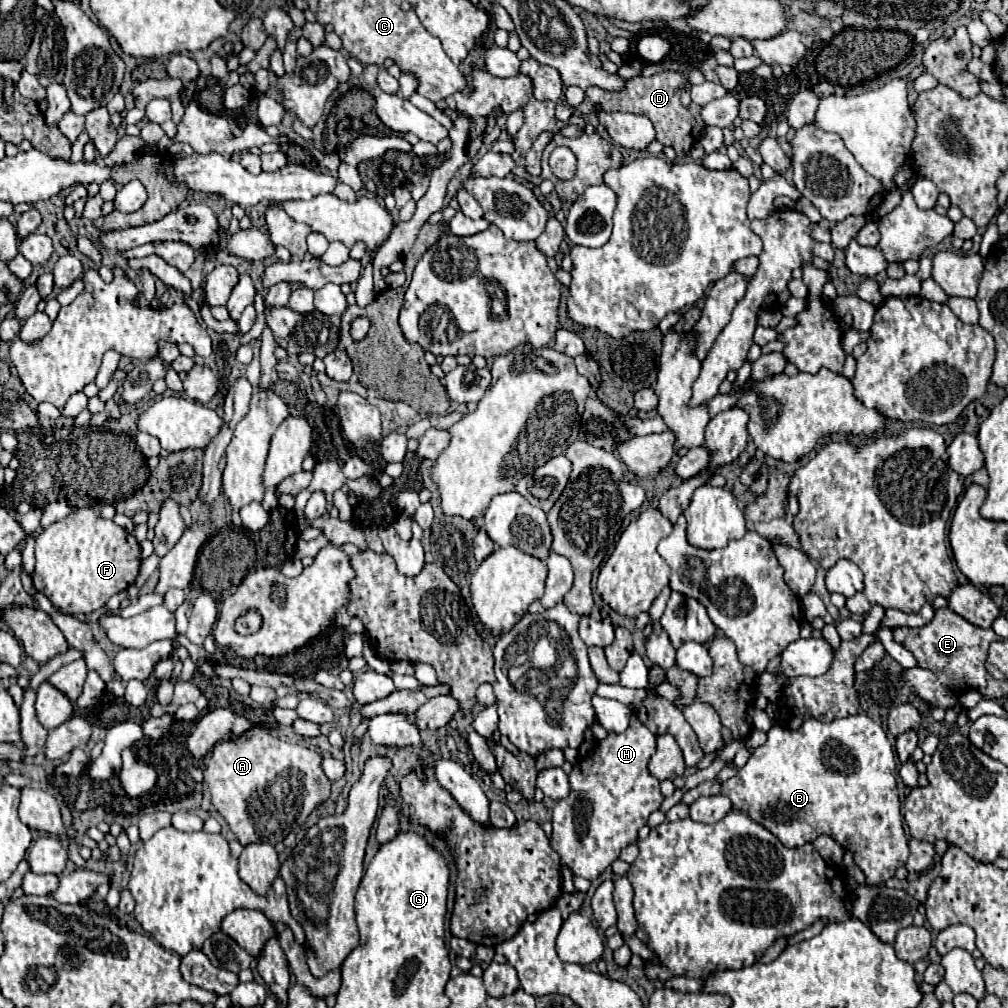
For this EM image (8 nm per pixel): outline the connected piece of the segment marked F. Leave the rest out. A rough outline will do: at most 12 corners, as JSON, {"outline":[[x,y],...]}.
{"outline":[[90,507],[36,539],[34,585],[68,615],[134,583],[140,545]]}

